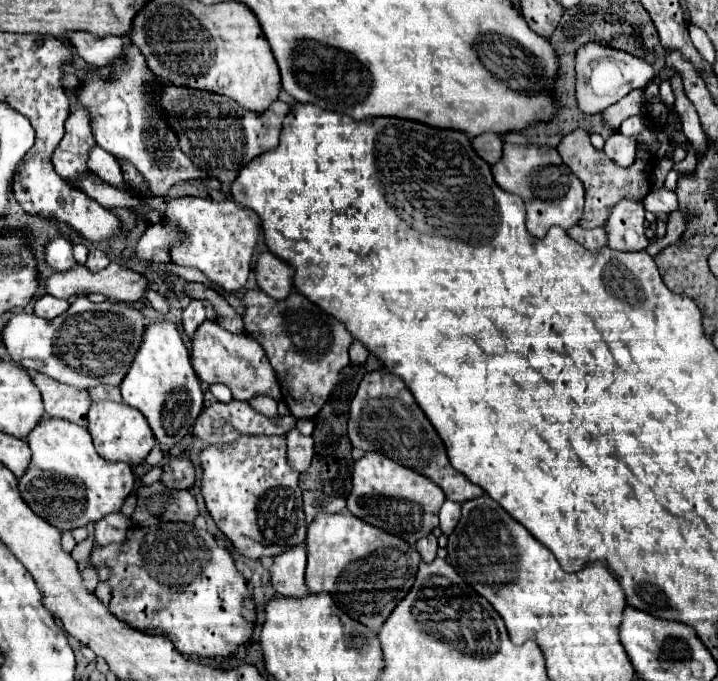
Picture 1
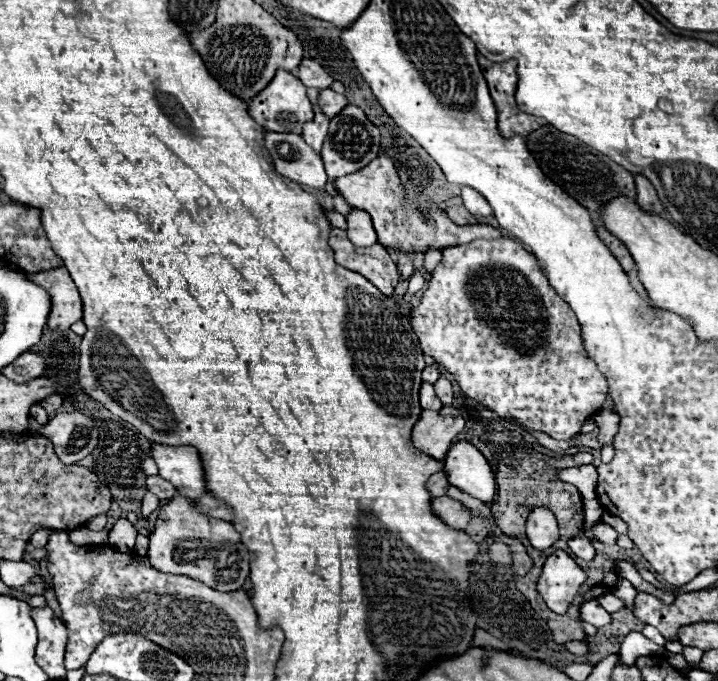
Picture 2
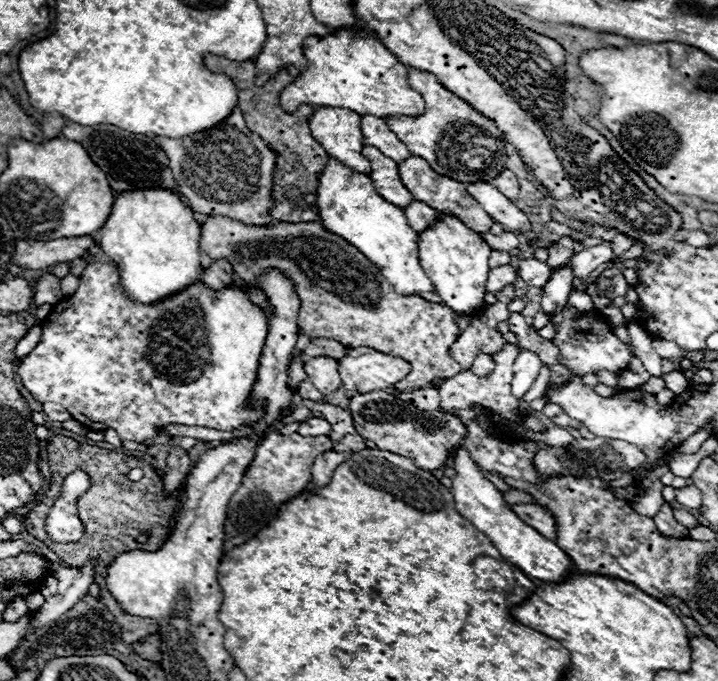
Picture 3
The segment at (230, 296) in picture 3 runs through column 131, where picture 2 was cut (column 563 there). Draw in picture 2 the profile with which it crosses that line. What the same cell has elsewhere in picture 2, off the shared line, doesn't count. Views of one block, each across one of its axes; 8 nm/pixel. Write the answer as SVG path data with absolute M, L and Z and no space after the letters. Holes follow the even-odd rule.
M498 238L498 240L474 240L470 244L460 244L460 246L452 246L452 248L444 248L442 250L442 262L436 266L436 270L432 272L432 278L428 282L428 290L422 296L420 306L414 310L414 314L410 316L412 328L420 340L422 352L426 356L432 356L438 364L442 364L458 382L458 386L462 388L462 392L466 396L470 396L476 402L486 404L490 410L494 410L496 414L508 418L516 418L518 422L522 422L524 426L532 428L532 430L540 430L546 432L550 438L554 440L570 440L572 436L576 436L580 432L580 428L584 426L584 422L588 422L592 418L592 414L596 414L602 404L606 402L608 396L608 384L606 378L598 372L596 364L588 358L586 348L582 344L582 336L580 336L580 324L574 316L574 312L570 310L570 306L556 294L556 290L548 284L548 278L540 266L540 262L522 248L520 242L516 240L508 240L508 238Z

